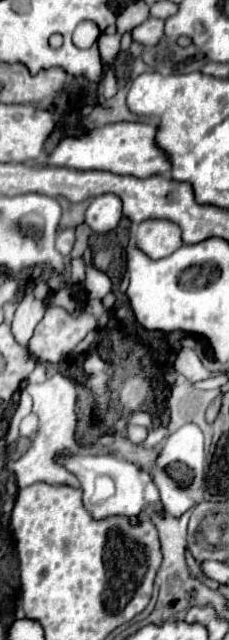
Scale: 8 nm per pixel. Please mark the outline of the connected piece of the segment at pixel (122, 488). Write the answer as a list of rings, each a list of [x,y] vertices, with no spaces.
[[[79,454],[71,458],[59,458],[59,462],[67,462],[67,468],[79,478],[83,490],[83,504],[95,520],[105,520],[111,516],[127,516],[129,522],[137,526],[141,512],[155,512],[157,516],[165,514],[159,490],[149,472],[121,456]]]

